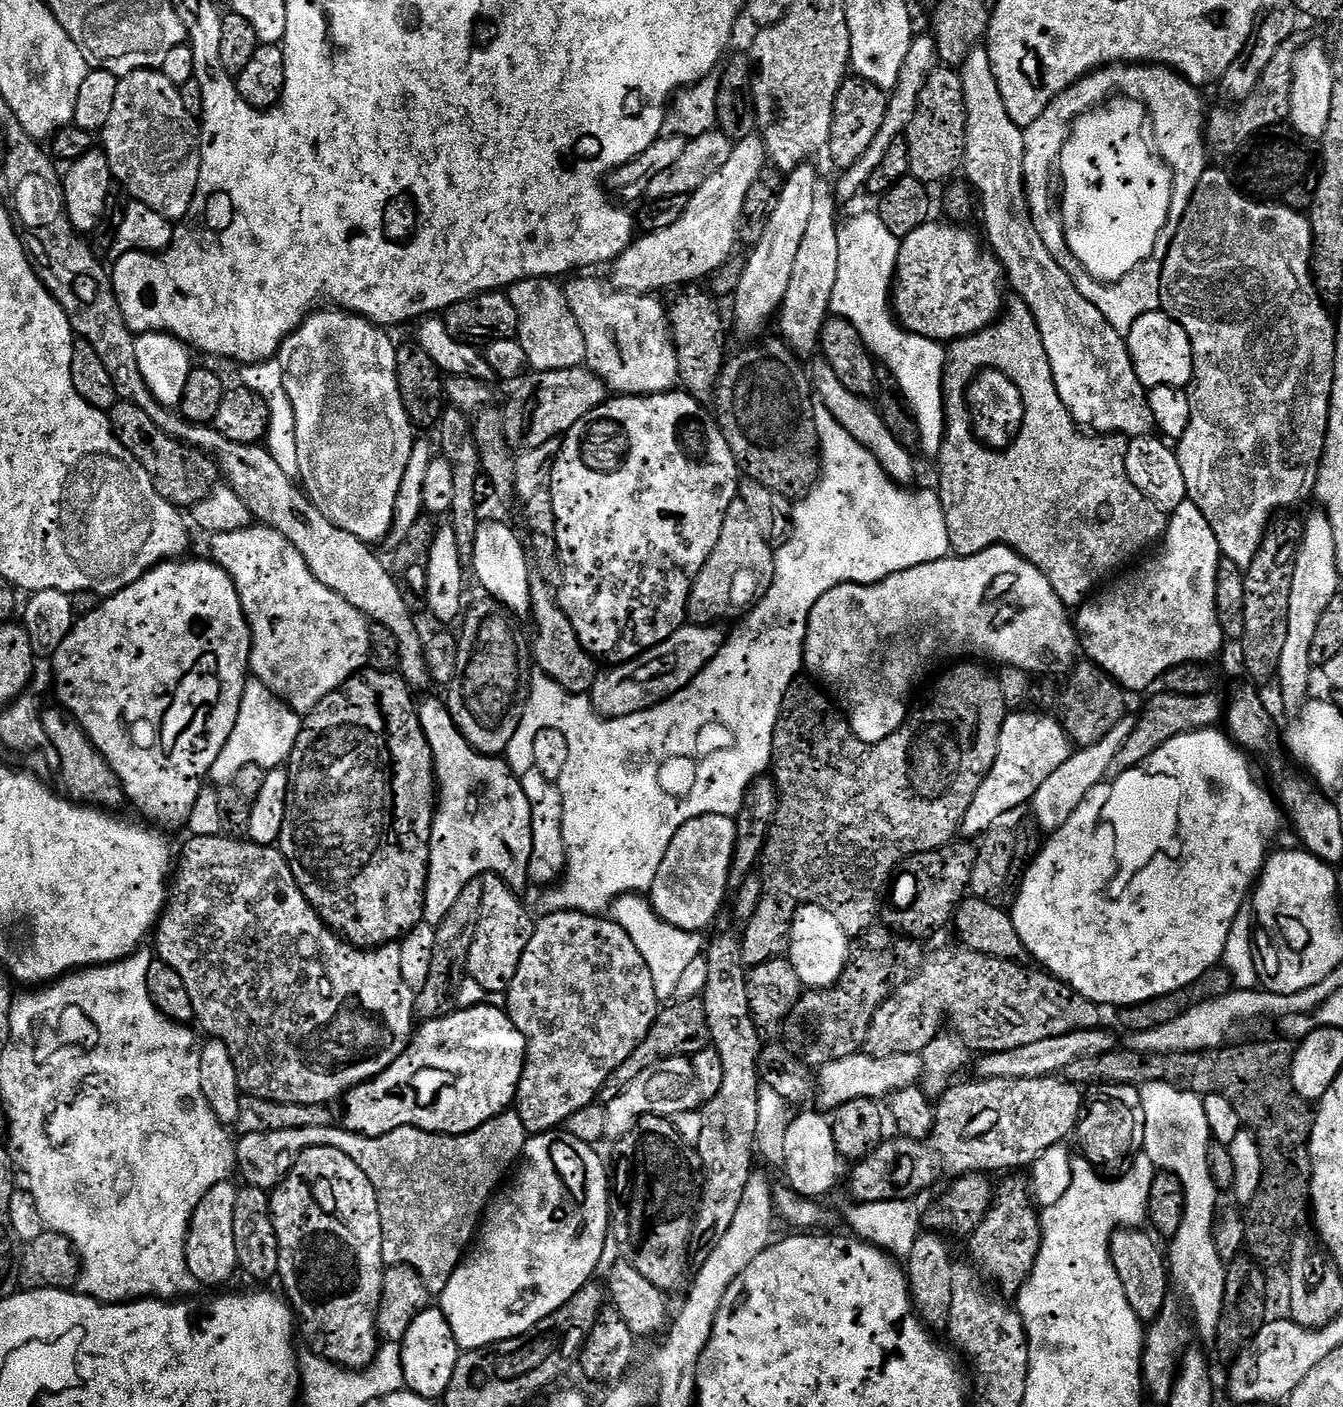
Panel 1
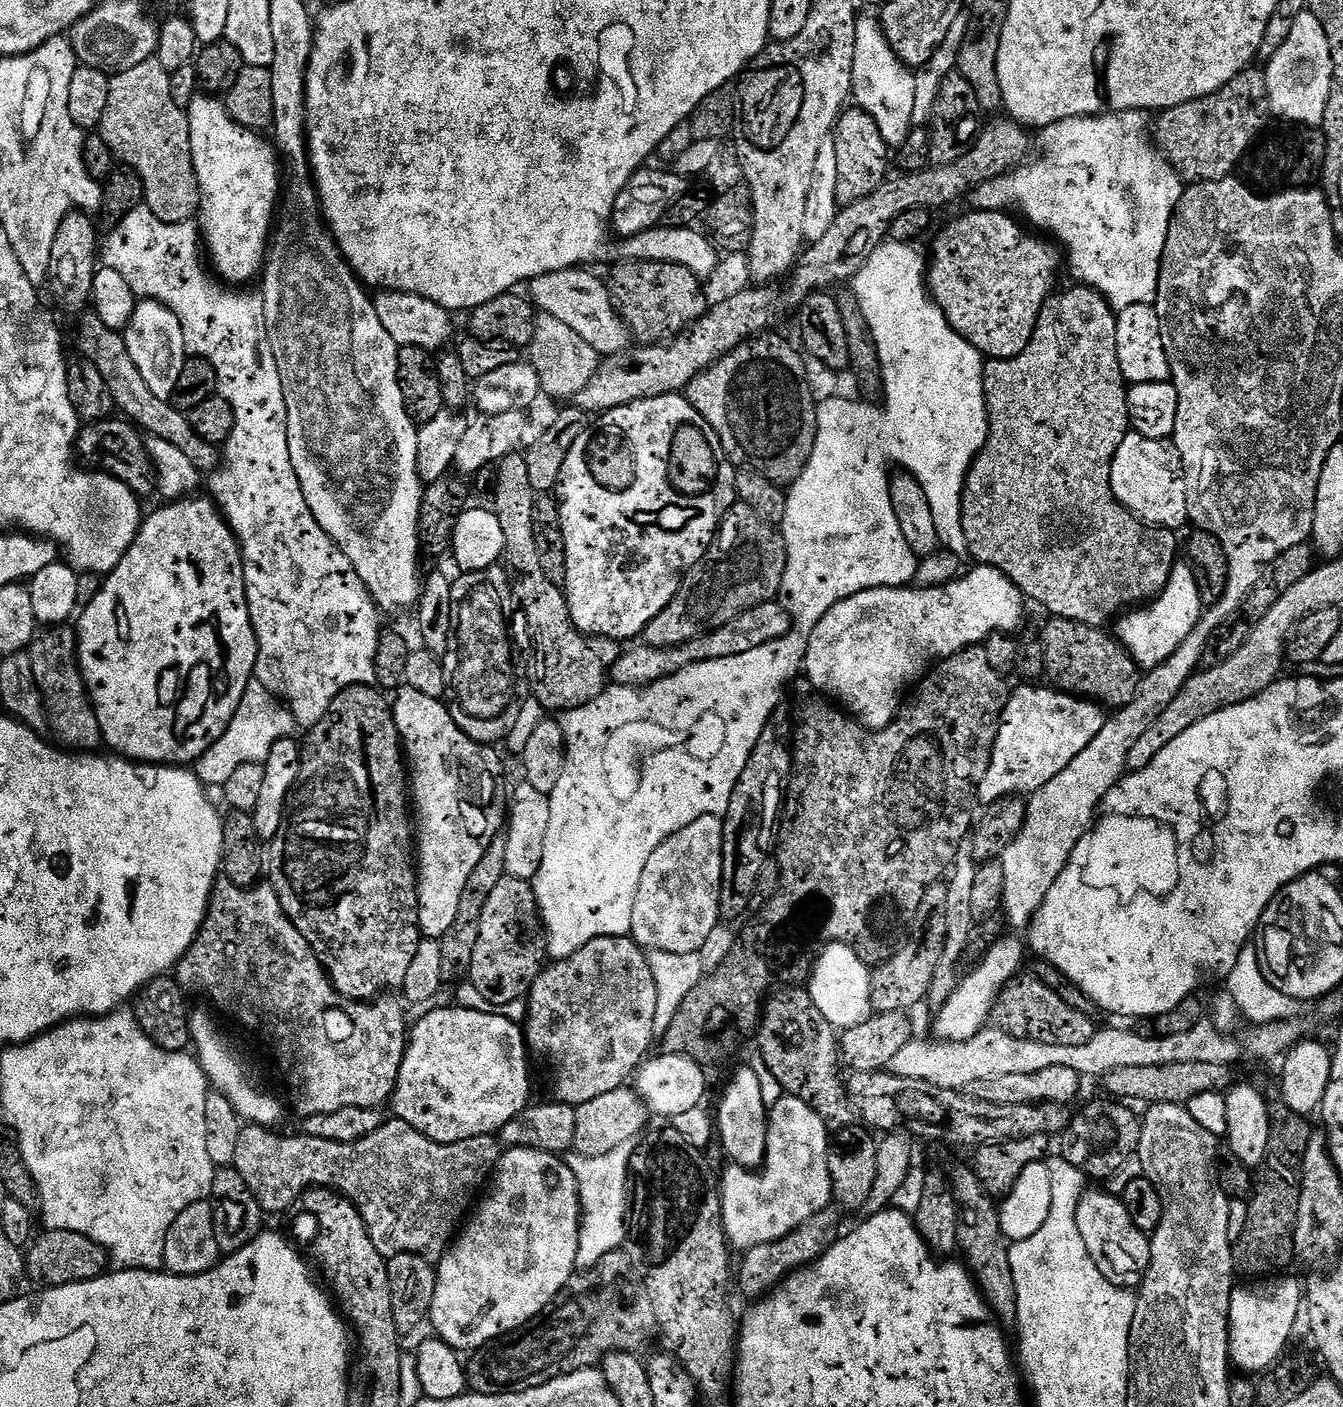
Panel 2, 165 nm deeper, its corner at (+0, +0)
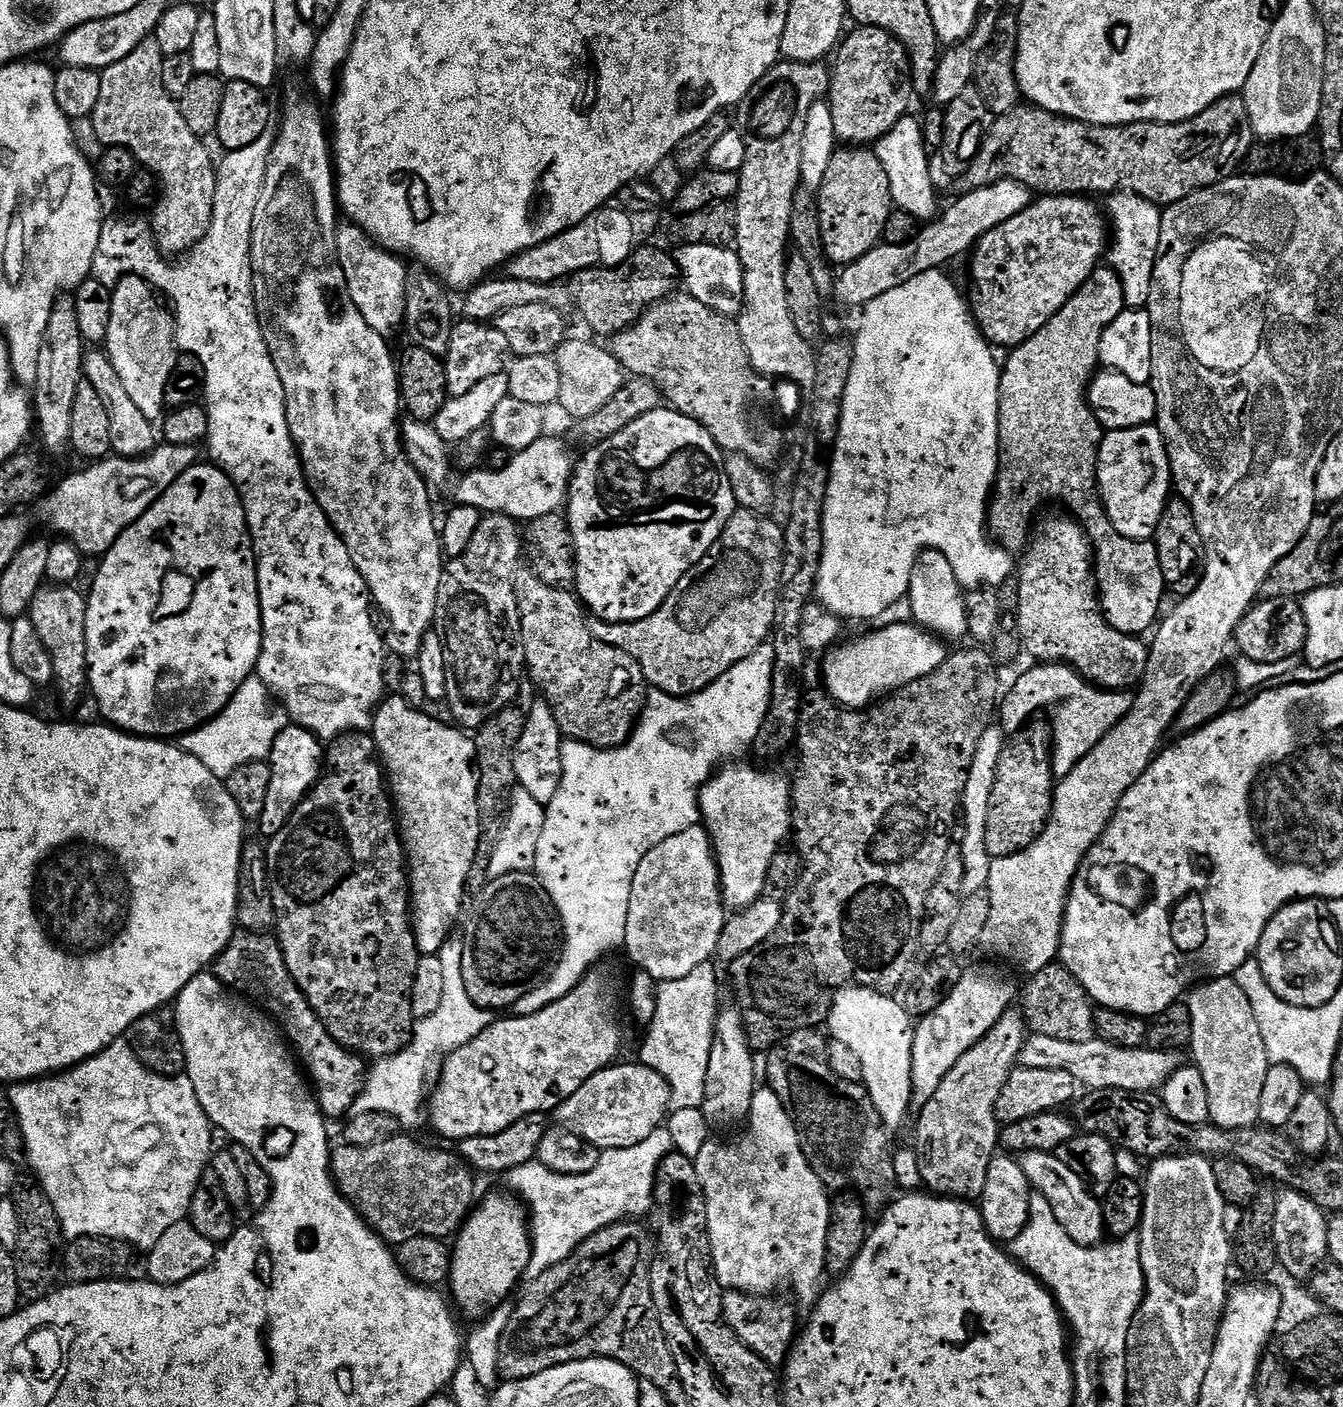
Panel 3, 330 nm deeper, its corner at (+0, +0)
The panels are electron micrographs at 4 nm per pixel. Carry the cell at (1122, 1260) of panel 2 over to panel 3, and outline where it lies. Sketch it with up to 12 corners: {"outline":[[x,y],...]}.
{"outline":[[1021,1152],[1022,1174],[1082,1246],[1106,1236],[1103,1203],[1067,1159]]}

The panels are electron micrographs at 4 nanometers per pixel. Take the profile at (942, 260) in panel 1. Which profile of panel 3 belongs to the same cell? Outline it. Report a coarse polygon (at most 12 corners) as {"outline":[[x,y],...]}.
{"outline":[[1084,194],[1033,199],[970,253],[989,345],[1026,342],[1101,263]]}

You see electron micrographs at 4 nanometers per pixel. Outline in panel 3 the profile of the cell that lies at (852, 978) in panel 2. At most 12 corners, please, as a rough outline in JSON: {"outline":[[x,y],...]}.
{"outline":[[875,988],[831,997],[831,1039],[896,1130],[913,1111],[914,1020]]}

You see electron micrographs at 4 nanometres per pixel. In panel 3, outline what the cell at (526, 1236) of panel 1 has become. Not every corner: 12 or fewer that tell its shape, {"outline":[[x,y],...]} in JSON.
{"outline":[[492,1192],[454,1240],[451,1299],[483,1317],[525,1279],[530,1213]]}

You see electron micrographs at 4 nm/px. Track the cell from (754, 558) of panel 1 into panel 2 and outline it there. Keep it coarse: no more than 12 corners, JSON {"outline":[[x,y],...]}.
{"outline":[[750,506],[646,626],[679,648],[781,595],[786,542]]}

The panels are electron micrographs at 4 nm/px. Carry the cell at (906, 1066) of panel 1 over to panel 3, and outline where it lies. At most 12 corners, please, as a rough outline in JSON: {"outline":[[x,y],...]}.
{"outline":[[1032,1034],[1019,1063],[1088,1090],[1156,1092],[1179,1051]]}

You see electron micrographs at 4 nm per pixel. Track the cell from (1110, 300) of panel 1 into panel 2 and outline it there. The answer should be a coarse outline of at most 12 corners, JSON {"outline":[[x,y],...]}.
{"outline":[[1146,112],[1039,129],[987,189],[1113,310],[1155,305],[1186,187]]}

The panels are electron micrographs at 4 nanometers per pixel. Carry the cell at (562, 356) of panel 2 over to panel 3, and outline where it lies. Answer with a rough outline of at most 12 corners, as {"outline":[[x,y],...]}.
{"outline":[[569,338],[554,353],[558,401],[576,422],[622,390],[607,347]]}

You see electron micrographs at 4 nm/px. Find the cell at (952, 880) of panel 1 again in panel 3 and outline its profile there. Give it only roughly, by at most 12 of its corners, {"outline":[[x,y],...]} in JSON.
{"outline":[[1052,726],[1005,743],[986,850],[1015,857],[1052,816]]}

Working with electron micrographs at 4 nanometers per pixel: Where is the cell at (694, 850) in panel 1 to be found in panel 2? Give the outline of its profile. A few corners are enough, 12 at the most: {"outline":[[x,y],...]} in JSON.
{"outline":[[703,816],[646,862],[631,937],[699,952],[721,923],[724,821]]}

